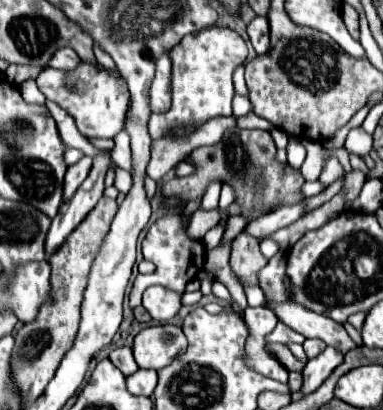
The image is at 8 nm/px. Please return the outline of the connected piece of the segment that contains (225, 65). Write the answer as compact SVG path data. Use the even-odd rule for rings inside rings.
M211 26L199 34L185 36L171 52L171 108L165 114L151 114L149 134L151 138L161 138L167 130L185 124L203 124L215 116L231 116L233 72L247 58L247 46L243 38L229 28Z

